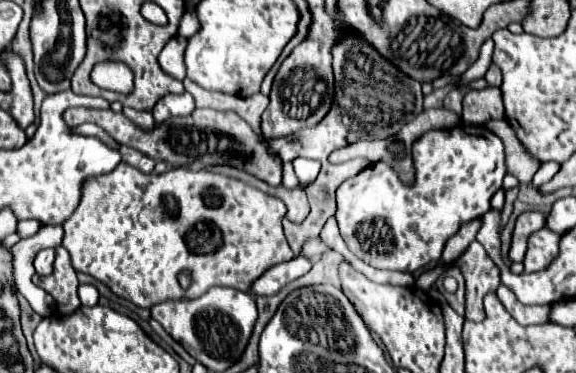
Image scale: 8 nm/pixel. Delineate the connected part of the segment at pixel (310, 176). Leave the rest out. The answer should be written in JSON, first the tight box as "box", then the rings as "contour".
{"box":[293,158,319,184],"contour":[[[297,158],[293,162],[293,168],[295,168],[295,174],[297,174],[299,182],[305,182],[305,184],[313,182],[317,178],[317,174],[319,174],[319,162],[315,162],[315,160]]]}

